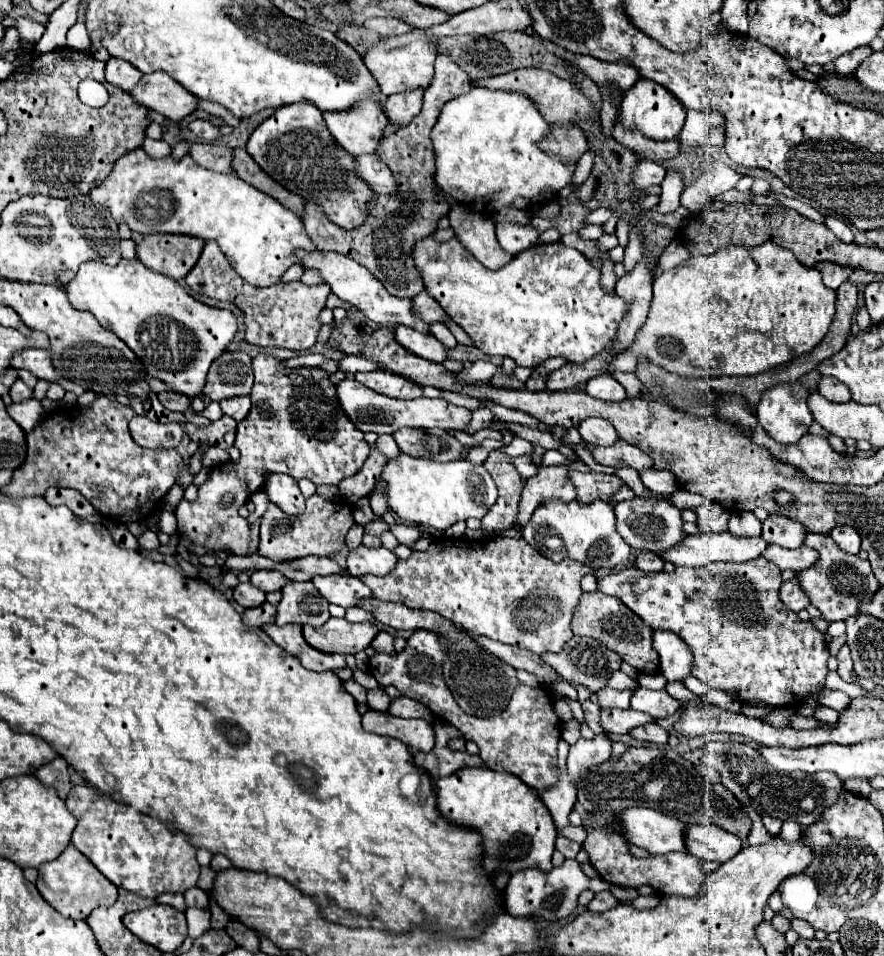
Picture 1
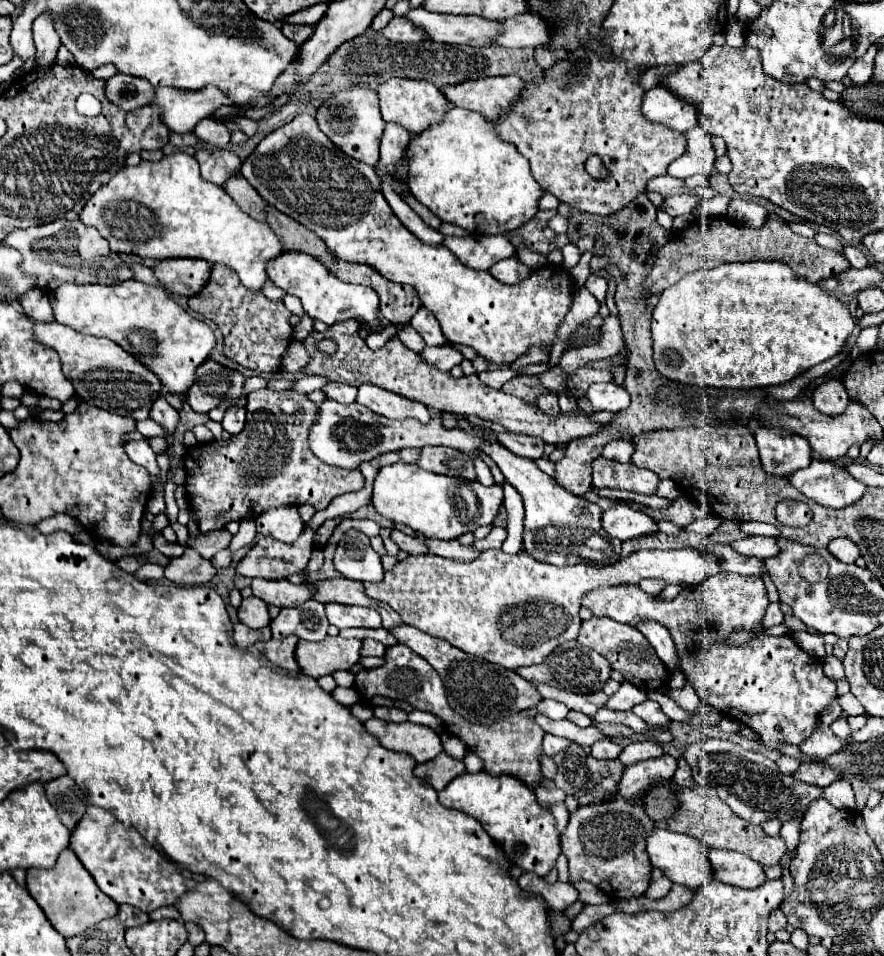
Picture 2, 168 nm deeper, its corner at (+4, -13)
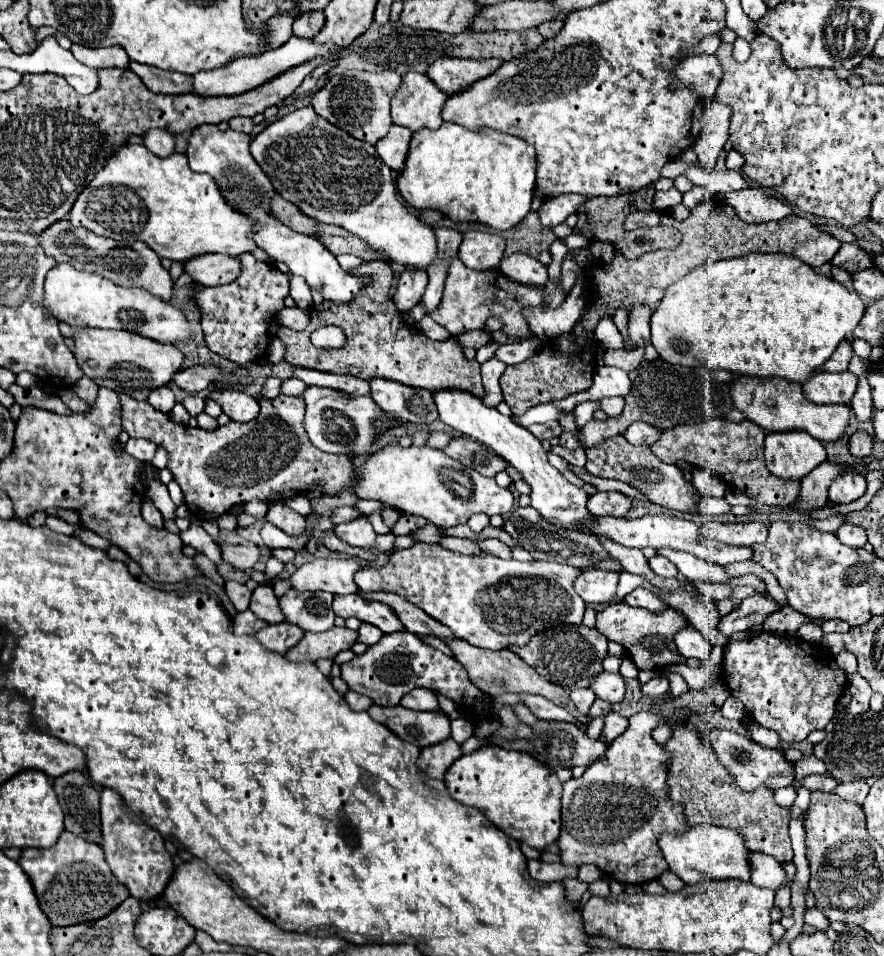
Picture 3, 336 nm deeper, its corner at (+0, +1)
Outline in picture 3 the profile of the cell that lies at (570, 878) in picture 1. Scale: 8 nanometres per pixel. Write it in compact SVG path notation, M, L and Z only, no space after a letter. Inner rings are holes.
M529 860L529 874L531 878L539 882L561 882L565 878L577 876L577 866L565 866L565 864L547 864L541 860Z

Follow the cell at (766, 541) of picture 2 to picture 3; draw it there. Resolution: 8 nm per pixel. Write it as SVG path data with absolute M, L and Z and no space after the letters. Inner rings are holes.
M705 522L699 530L705 538L719 540L729 546L753 546L757 542L767 540L767 526L761 522L745 522L745 524L721 524L721 522Z

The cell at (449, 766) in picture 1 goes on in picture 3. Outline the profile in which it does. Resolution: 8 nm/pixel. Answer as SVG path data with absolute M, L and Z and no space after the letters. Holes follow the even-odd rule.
M447 738L435 746L421 748L417 766L431 778L443 778L447 768L461 756L461 748L453 738Z

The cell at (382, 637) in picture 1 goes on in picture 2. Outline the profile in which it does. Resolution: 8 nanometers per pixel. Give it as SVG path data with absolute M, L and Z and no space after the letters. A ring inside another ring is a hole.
M363 640L363 648L361 648L361 656L385 656L385 646L377 640Z

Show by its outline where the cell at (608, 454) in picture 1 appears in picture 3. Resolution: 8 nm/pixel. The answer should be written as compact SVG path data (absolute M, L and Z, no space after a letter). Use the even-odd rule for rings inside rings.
M621 434L607 438L605 442L587 448L587 464L585 468L601 478L615 478L621 482L627 482L629 486L637 488L649 502L659 504L663 508L671 508L677 512L689 512L697 514L699 512L699 500L701 494L697 488L683 478L683 472L675 464L665 464L653 452L649 446L633 446L629 444Z

